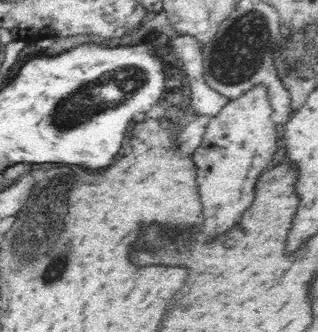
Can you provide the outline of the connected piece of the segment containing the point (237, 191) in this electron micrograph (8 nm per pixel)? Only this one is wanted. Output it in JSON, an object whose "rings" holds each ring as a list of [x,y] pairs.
{"rings":[[[260,84],[244,92],[240,98],[230,100],[218,116],[210,118],[203,139],[194,152],[204,214],[202,232],[208,234],[208,238],[216,238],[238,224],[242,212],[250,208],[254,200],[256,181],[272,165],[281,131],[270,119],[272,112],[267,90]]]}

